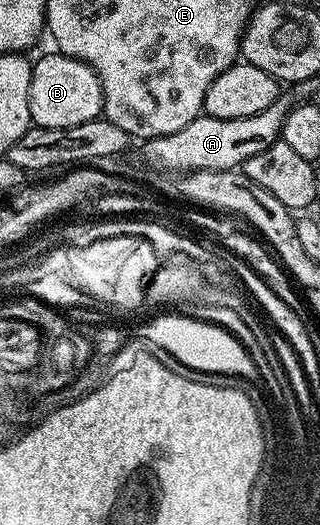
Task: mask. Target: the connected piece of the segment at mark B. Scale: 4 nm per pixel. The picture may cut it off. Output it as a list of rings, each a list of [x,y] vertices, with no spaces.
[[[52,52],[48,58],[34,63],[29,88],[29,108],[31,121],[46,130],[53,128],[73,128],[103,114],[103,89],[94,70],[78,58],[68,58],[66,54]]]

